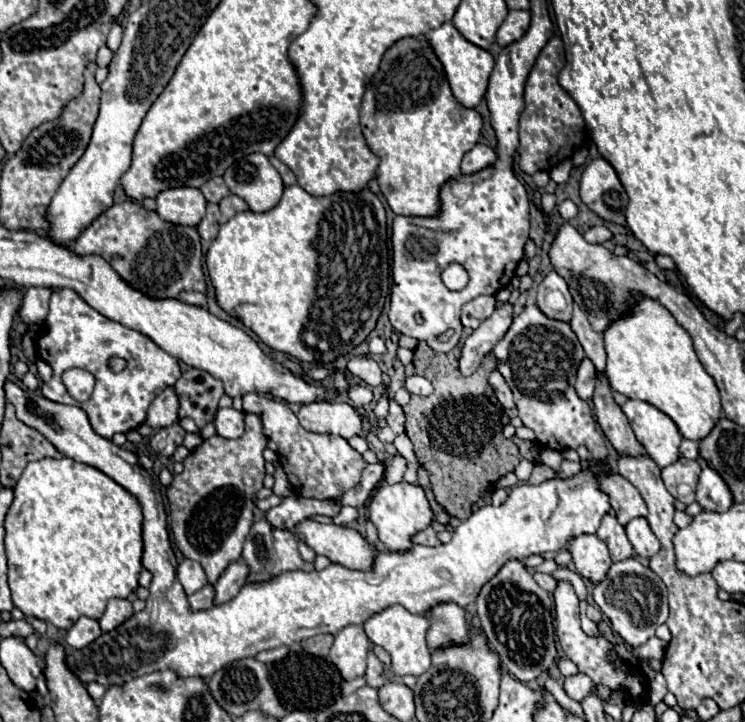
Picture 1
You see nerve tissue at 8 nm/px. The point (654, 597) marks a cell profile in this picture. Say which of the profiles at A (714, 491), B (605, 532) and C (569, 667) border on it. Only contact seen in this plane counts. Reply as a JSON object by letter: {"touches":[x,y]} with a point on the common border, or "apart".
{"A":"apart","B":{"touches":[623,559]},"C":"apart"}

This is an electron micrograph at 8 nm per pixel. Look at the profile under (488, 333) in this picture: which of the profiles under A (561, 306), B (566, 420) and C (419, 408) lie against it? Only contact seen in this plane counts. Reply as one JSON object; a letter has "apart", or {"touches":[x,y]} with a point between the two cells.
{"A":"apart","B":{"touches":[510,324]},"C":{"touches":[460,356]}}

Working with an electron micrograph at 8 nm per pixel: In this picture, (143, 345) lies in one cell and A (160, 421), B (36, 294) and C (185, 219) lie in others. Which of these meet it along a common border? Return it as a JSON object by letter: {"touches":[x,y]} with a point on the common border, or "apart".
{"A":{"touches":[153,399]},"B":{"touches":[48,307]},"C":"apart"}

